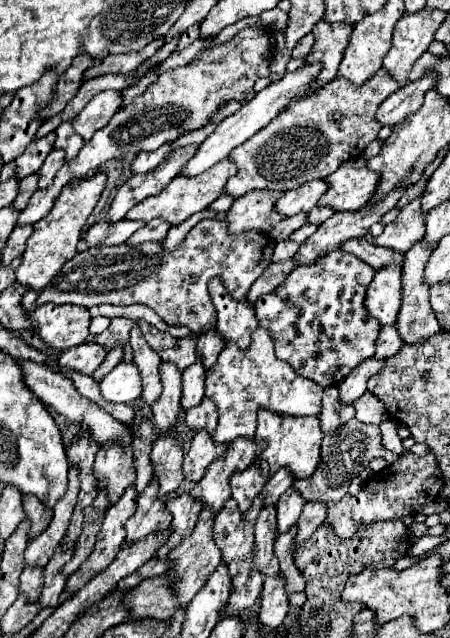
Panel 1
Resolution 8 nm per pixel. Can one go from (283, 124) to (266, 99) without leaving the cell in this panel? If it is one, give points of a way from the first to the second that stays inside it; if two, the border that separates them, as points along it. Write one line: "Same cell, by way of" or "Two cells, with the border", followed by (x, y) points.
Two cells, with the border (228, 158), (229, 154), (236, 147), (248, 141), (260, 129), (266, 127), (289, 104), (295, 102), (297, 98), (304, 96)

